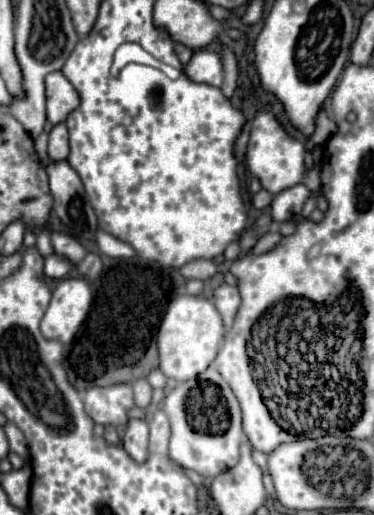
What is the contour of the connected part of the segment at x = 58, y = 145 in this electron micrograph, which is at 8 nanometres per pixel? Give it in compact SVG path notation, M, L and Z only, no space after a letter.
M59 123L49 133L49 159L53 163L65 161L69 157L69 135L65 123Z

